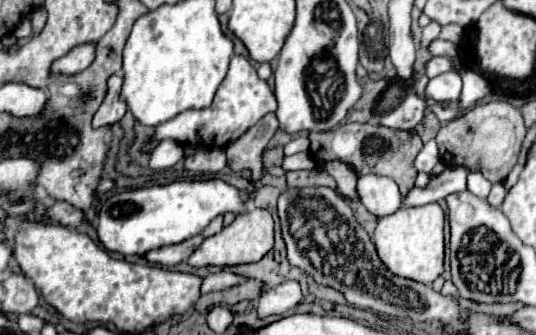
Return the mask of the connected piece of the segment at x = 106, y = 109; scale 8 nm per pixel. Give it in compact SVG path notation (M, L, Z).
M117 74L109 78L109 92L107 92L107 98L103 100L101 108L97 110L97 114L95 114L95 118L93 118L93 128L113 126L113 124L121 122L121 118L125 116L127 104L119 100L121 82L123 82L123 78L117 76Z

